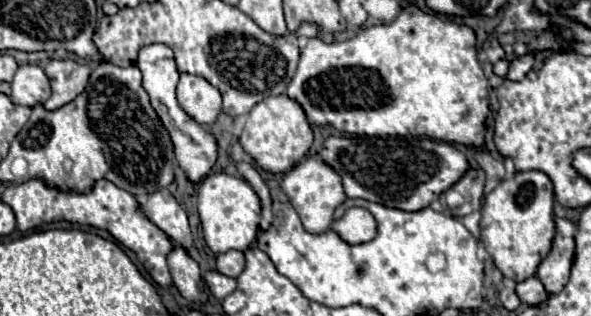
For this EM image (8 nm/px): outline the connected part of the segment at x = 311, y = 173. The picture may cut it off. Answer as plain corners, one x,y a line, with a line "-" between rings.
310,155
304,161
300,161
294,169
290,169
280,183
280,189
286,193
286,197
298,211
304,229
310,233
324,233
332,229
334,209
346,199
342,189
342,179
334,169
330,169
330,165
326,165
320,159
320,155

